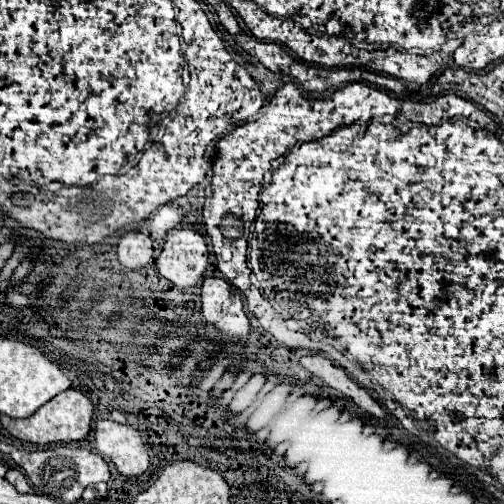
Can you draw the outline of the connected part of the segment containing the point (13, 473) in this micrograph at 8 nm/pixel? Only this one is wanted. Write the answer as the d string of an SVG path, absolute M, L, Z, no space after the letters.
M8 469L6 479L8 479L20 493L30 493L30 491L32 491L30 485L28 485L28 481L26 481L26 475L24 475L20 469Z

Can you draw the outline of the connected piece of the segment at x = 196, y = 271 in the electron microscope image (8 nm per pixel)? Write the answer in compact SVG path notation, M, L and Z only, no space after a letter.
M172 229L156 259L158 271L180 289L198 285L208 267L208 245L198 231Z

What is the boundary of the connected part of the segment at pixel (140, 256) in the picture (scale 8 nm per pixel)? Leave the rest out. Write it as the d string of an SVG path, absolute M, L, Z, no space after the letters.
M128 231L118 241L118 261L126 269L142 269L154 257L152 239L138 231Z

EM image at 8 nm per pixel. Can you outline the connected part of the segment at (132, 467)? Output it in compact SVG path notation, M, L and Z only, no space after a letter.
M110 419L96 421L96 451L110 459L124 477L142 475L150 465L148 445L142 441L138 429L120 425Z

